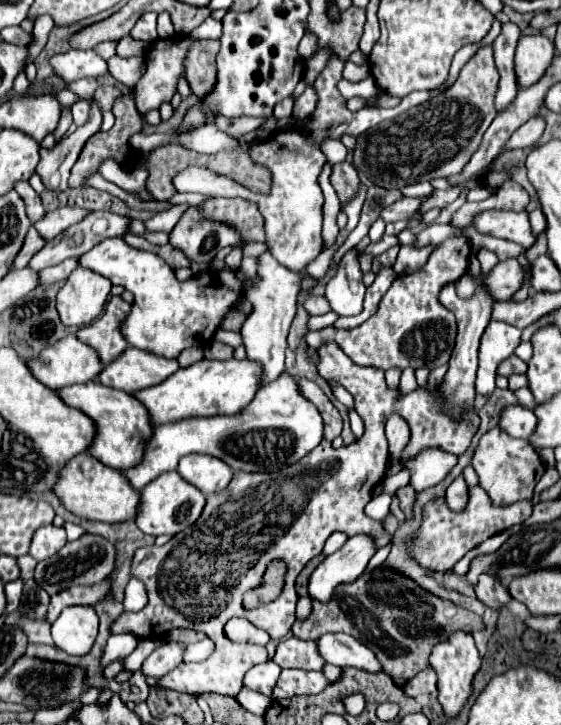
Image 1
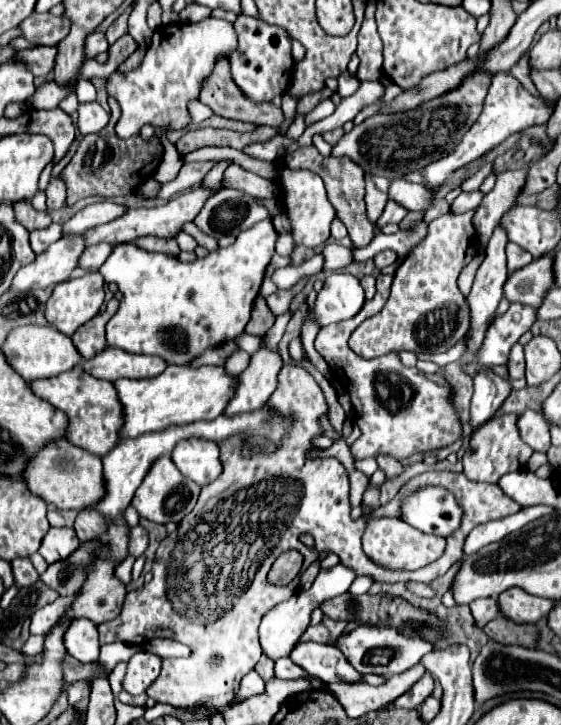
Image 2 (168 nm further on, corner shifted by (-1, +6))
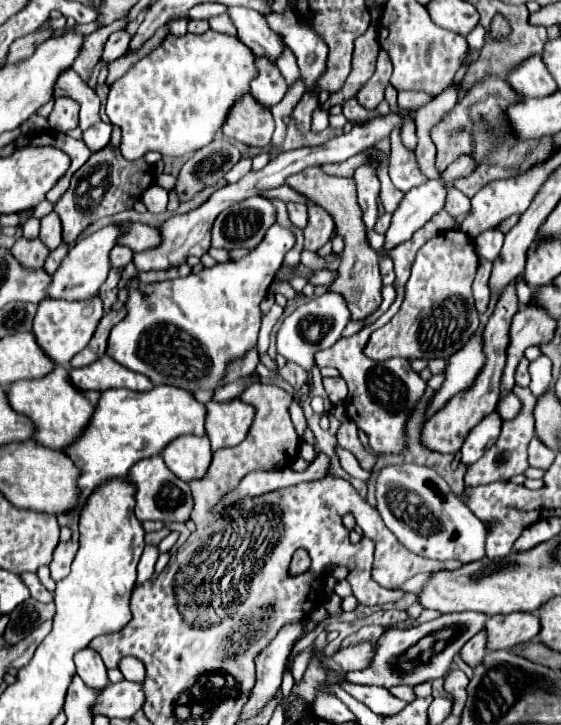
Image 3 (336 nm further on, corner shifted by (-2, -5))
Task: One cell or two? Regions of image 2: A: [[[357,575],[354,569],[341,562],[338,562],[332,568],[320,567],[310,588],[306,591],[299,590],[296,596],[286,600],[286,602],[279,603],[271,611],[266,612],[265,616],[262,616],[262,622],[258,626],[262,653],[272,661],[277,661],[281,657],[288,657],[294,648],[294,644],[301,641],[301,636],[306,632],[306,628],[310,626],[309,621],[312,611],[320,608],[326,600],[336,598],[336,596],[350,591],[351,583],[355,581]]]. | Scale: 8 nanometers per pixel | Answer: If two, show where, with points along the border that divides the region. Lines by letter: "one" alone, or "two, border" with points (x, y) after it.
A: one

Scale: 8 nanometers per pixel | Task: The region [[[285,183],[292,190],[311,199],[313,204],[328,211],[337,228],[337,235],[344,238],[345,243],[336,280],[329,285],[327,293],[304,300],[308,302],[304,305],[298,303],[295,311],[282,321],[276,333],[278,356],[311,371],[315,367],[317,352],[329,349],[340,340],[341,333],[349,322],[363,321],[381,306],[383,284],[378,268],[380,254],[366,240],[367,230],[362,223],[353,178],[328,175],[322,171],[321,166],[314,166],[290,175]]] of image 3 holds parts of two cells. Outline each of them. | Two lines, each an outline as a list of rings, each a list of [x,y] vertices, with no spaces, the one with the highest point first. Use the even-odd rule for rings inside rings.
[[[321,166],[307,167],[299,173],[294,173],[286,179],[292,190],[311,199],[313,204],[324,208],[335,223],[337,235],[344,238],[344,250],[341,253],[340,265],[337,268],[336,280],[329,285],[328,291],[340,294],[346,301],[350,311],[350,322],[363,321],[377,311],[383,298],[383,284],[378,268],[379,252],[368,245],[366,229],[362,223],[362,213],[358,206],[356,183],[353,178],[328,175]]]
[[[330,291],[304,301],[308,303],[298,303],[295,311],[282,321],[276,333],[276,351],[285,361],[311,371],[315,367],[317,352],[329,349],[340,340],[342,331],[350,322],[350,311],[344,298]]]

